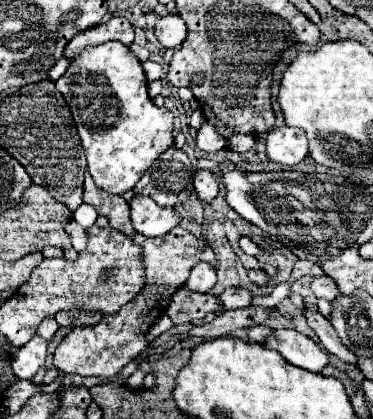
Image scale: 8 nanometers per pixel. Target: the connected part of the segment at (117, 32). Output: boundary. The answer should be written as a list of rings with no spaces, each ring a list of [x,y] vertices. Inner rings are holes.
[[[113,16],[111,20],[97,24],[89,30],[81,32],[79,36],[75,36],[65,48],[65,58],[75,58],[83,48],[103,44],[109,40],[117,40],[117,42],[123,42],[125,46],[131,46],[133,38],[135,38],[135,34],[133,34],[133,26],[129,24],[129,20],[121,18],[121,16]]]

